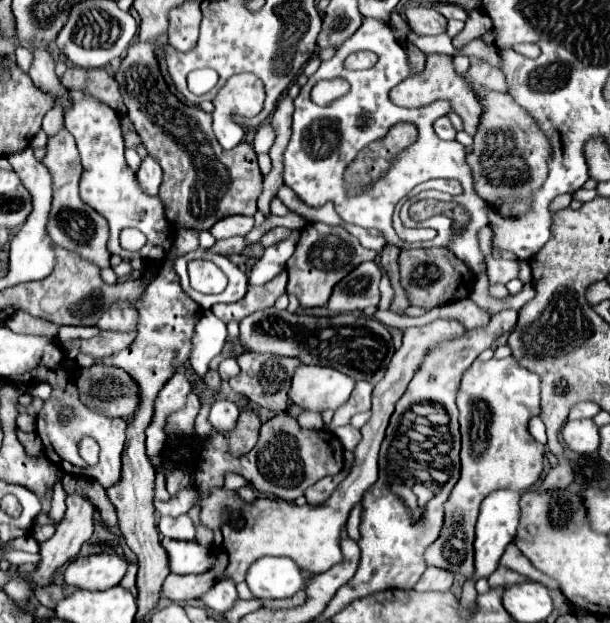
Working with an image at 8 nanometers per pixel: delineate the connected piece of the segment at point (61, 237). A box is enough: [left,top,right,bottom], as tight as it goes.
[43,130,111,268]

